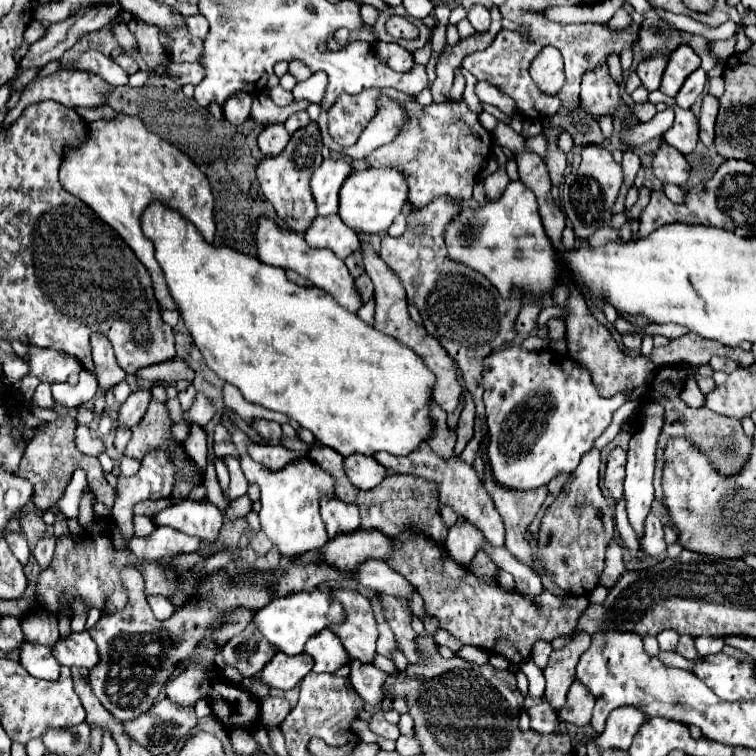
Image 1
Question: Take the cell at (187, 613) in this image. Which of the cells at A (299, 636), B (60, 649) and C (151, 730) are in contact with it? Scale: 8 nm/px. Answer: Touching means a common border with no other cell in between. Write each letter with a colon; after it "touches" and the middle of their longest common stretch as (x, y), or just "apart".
A: touches (264, 605)
B: touches (96, 648)
C: touches (141, 714)

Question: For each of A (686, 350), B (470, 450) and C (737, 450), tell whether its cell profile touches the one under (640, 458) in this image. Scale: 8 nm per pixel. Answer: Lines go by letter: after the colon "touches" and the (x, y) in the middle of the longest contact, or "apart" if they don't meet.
A: apart
B: apart
C: touches (656, 442)

